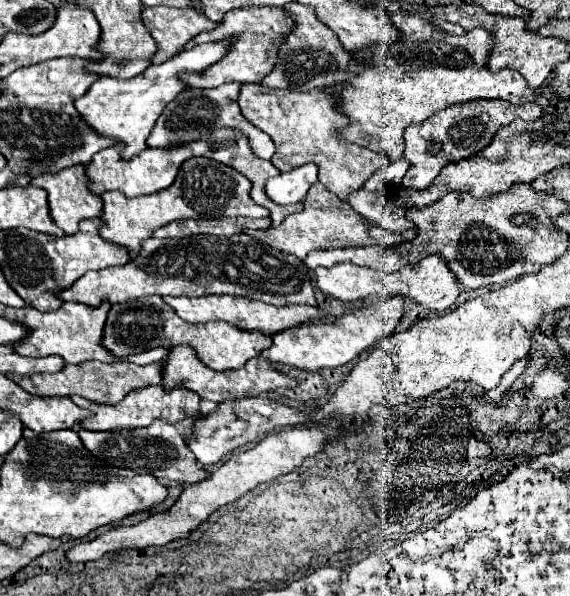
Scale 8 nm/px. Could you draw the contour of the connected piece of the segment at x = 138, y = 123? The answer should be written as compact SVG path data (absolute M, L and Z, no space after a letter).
M204 43L196 45L190 51L182 51L168 59L166 63L160 65L150 65L144 73L132 77L132 79L116 79L110 75L100 75L92 87L86 91L86 95L78 97L74 107L84 117L84 123L92 127L98 135L110 137L116 143L124 145L122 149L122 159L132 159L140 151L146 149L146 139L164 111L164 107L180 93L186 89L184 83L178 81L178 73L182 71L202 71L204 67L210 67L216 63L228 49L228 43Z

